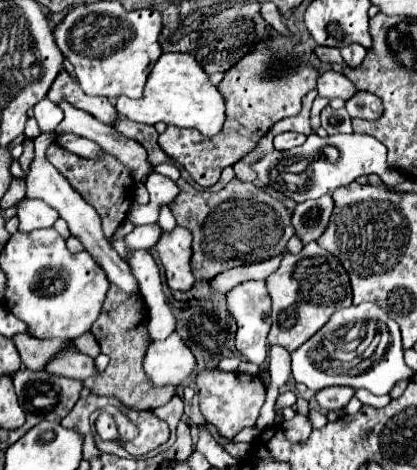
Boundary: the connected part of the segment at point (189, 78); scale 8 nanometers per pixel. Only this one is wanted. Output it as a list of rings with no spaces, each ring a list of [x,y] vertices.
[[[163,53],[147,75],[147,87],[143,99],[129,99],[121,95],[115,103],[119,115],[131,121],[155,125],[159,121],[175,127],[199,129],[205,137],[213,137],[221,131],[225,121],[225,103],[215,85],[207,81],[207,73],[189,53]]]

